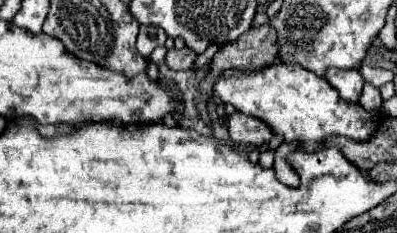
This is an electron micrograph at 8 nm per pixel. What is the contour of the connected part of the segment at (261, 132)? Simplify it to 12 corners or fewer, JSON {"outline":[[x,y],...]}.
{"outline":[[234,113],[228,119],[236,145],[264,145],[272,129],[256,117]]}

